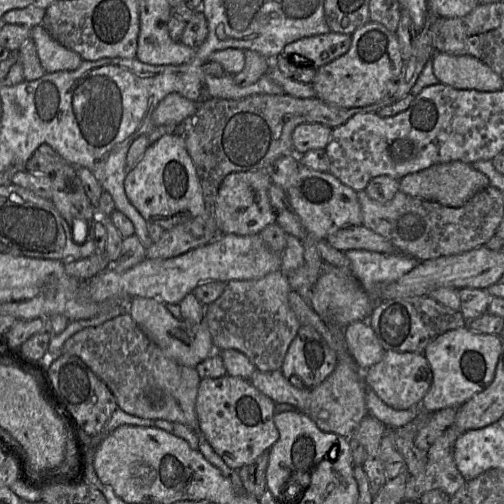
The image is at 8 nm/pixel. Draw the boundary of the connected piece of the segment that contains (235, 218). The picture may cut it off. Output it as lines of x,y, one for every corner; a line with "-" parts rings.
265,170
231,173
222,181
216,201
211,208
220,234
252,236
276,222
269,201
268,189
272,181

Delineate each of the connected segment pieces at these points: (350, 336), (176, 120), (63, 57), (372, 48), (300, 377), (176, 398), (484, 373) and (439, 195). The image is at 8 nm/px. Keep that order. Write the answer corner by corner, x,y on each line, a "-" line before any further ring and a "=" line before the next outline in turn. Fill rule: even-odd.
357,321
344,328
347,350
364,372
378,363
385,352
368,321
=
170,93
156,106
152,121
155,127
175,124
178,125
187,117
193,115
199,103
193,102
178,93
=
43,25
31,28
30,39
36,46
40,63
46,73
74,71
83,61
79,54
54,40
=
369,21
353,34
349,50
332,62
319,67
312,81
316,97
341,108
357,108
383,100
395,86
404,59
396,32
=
301,326
280,370
297,388
312,389
322,383
336,365
336,354
319,333
311,326
=
123,314
99,326
87,327
67,339
61,354
79,357
110,389
118,407
140,418
162,419
190,428
196,437
208,441
202,434
196,414
196,398
201,378
195,368
183,366
167,358
161,349
138,327
130,314
=
465,326
435,338
422,353
432,371
432,384
421,401
421,409
433,413
445,408
457,408
482,392
494,378
501,345
499,335
476,333
=
460,161
435,164
424,170
408,174
399,181
401,192
452,208
463,206
476,193
490,185
486,175
475,170
471,164

